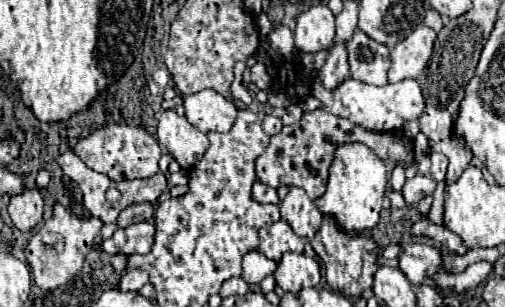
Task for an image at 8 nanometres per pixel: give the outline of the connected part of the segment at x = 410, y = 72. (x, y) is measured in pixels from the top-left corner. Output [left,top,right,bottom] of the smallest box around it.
[388,24,436,82]

